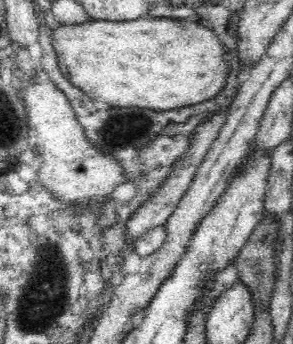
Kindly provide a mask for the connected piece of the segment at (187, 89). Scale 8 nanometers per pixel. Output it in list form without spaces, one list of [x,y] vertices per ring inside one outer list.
[[[142,16],[137,19],[123,21],[94,20],[73,25],[56,25],[53,28],[52,44],[57,54],[58,67],[62,70],[62,75],[66,77],[76,88],[79,88],[90,101],[101,100],[108,102],[114,107],[138,107],[148,108],[155,111],[176,110],[188,104],[198,104],[202,100],[214,98],[226,84],[226,74],[228,74],[228,60],[224,59],[226,54],[224,44],[218,40],[217,34],[210,28],[198,23],[195,19],[174,19],[170,17]]]

